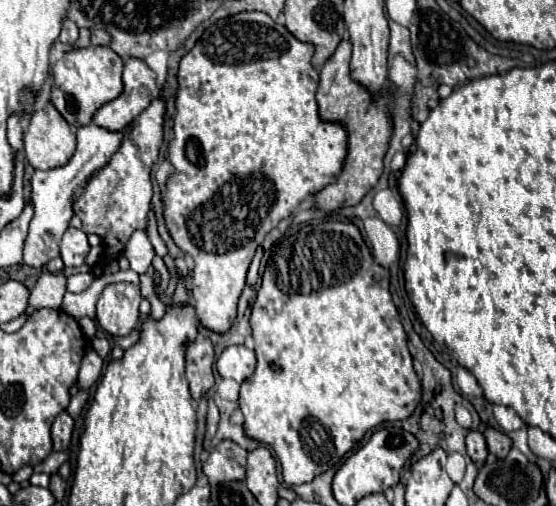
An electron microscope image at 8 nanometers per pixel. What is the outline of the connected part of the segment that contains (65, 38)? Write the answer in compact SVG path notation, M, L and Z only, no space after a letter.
M64 20L62 32L60 32L60 42L62 44L74 44L78 38L78 26L72 20Z

